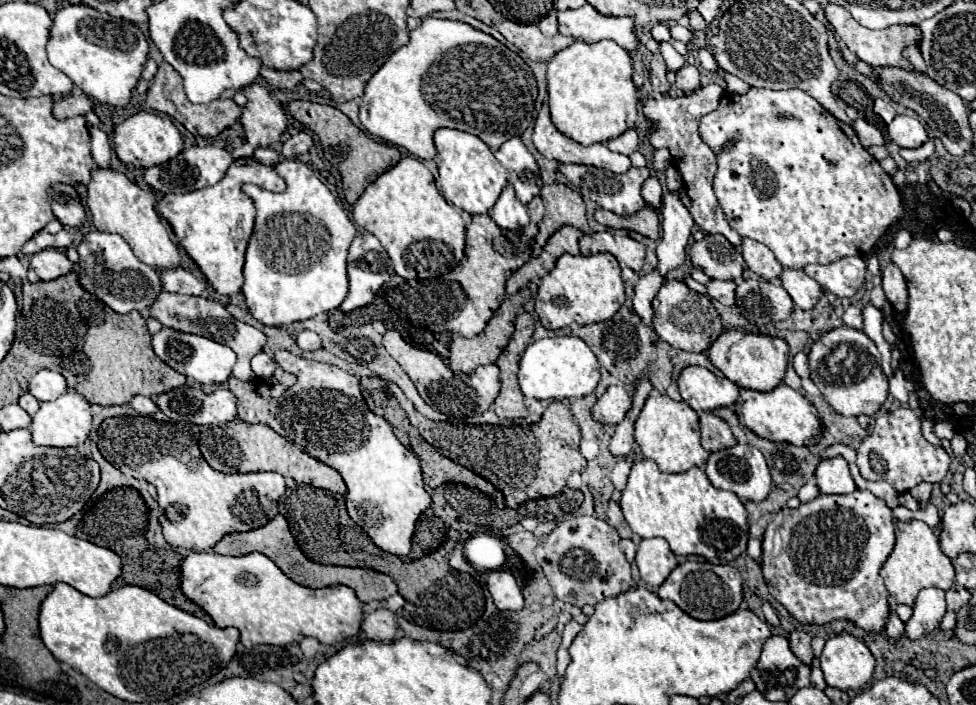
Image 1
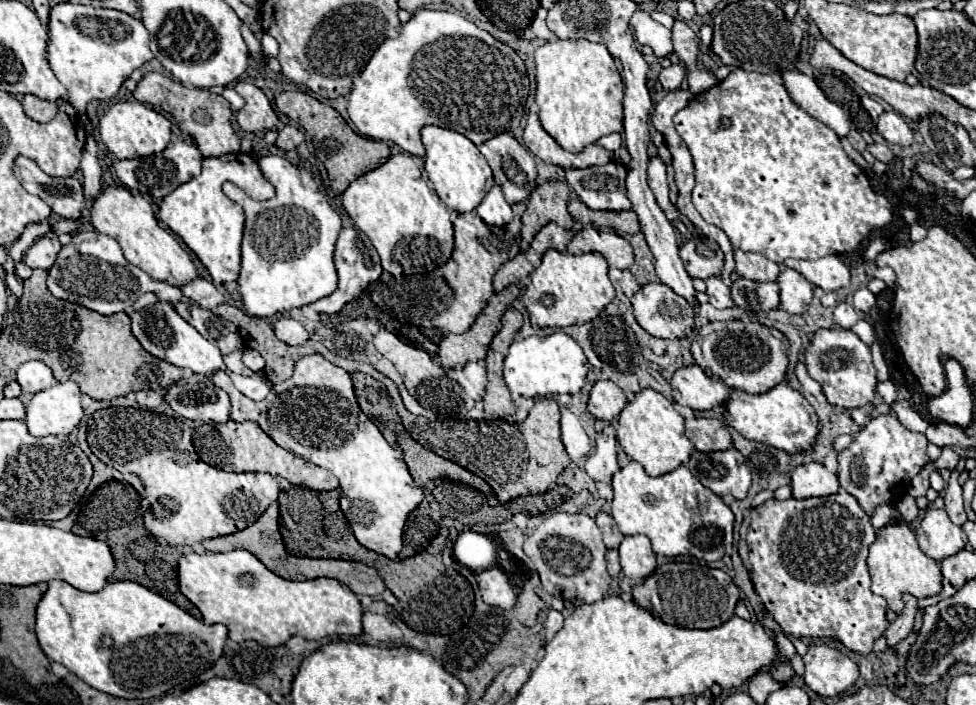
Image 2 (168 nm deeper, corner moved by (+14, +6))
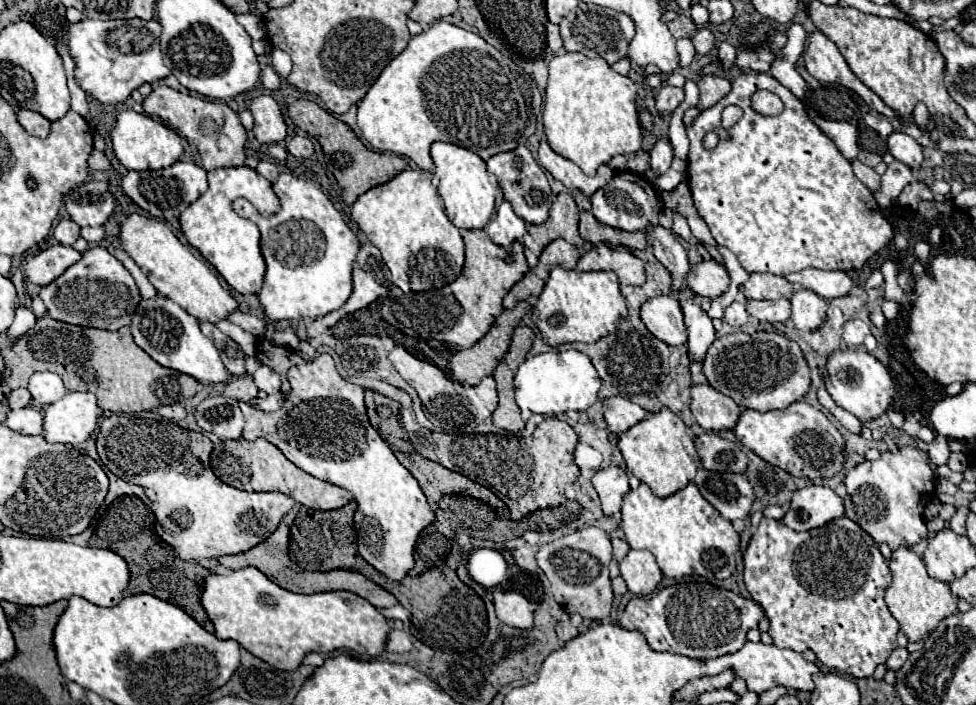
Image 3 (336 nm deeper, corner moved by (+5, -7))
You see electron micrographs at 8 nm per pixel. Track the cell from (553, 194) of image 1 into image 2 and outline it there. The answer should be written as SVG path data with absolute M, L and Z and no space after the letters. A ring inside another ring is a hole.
M544 182L540 184L528 202L526 212L522 214L522 228L520 230L522 252L528 250L536 232L546 226L548 222L556 222L558 226L572 230L572 216L566 210L568 204L568 184L566 182Z

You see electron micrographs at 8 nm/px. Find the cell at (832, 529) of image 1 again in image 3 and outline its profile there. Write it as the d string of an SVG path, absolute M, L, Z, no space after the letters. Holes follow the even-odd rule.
M763 517L753 533L745 553L745 585L753 601L761 603L771 627L769 635L777 647L803 653L811 649L817 659L829 667L853 677L871 677L879 663L885 663L897 647L899 623L883 603L885 589L891 583L891 571L879 545L849 517L833 519L823 527L809 531L795 531L783 521Z

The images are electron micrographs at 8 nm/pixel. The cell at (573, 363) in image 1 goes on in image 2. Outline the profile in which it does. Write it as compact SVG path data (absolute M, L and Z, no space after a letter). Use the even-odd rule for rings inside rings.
M564 332L550 336L530 336L516 340L504 360L504 380L510 392L518 392L526 398L550 396L550 394L576 394L584 388L588 374L588 362L582 348Z

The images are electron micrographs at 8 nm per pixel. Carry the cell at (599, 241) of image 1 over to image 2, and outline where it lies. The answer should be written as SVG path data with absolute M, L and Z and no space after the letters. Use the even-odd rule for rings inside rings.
M594 226L582 228L568 244L568 254L584 254L584 252L600 252L610 268L626 270L634 264L632 246L614 232L602 232Z

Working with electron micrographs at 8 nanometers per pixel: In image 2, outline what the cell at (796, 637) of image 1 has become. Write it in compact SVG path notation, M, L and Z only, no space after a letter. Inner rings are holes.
M776 660L774 668L776 668L776 670L770 670L770 674L772 674L772 678L774 678L776 682L784 682L784 684L788 684L788 682L794 678L794 670L790 668L788 662L780 662L780 660Z

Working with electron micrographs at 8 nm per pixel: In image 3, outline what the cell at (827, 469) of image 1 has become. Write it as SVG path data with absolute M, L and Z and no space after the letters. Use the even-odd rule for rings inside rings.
M807 485L803 489L797 489L791 501L791 507L787 515L783 517L783 523L795 531L809 531L811 527L821 527L823 523L829 523L831 519L837 519L843 515L843 499L825 485Z

